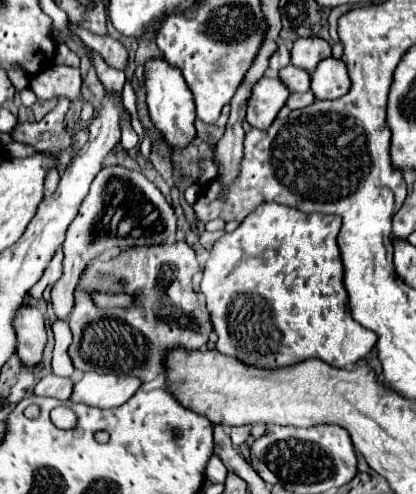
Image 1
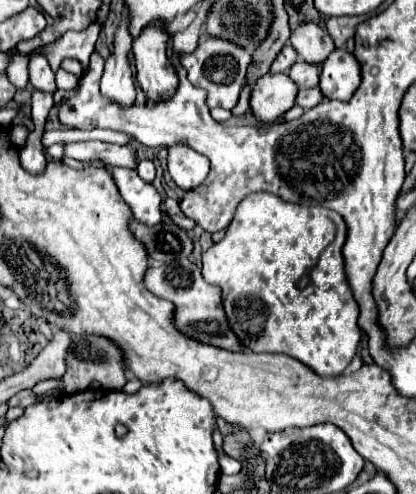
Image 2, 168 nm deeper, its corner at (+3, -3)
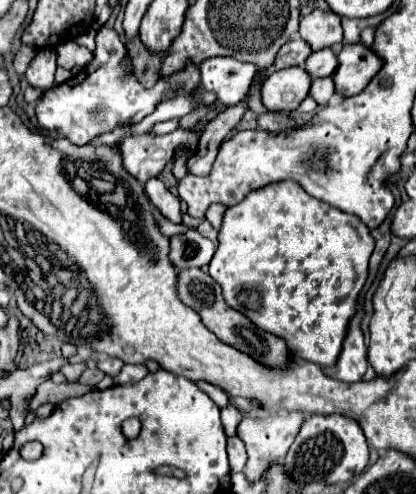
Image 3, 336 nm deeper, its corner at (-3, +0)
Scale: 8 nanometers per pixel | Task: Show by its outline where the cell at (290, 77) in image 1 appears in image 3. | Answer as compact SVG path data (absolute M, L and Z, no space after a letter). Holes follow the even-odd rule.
M330 47L314 51L306 61L306 71L310 73L312 79L328 77L336 71L336 67L338 67L338 57L336 57L336 51Z

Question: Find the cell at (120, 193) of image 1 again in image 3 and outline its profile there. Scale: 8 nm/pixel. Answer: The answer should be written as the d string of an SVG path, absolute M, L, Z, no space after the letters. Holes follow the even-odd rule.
M190 229L186 235L172 237L170 241L172 263L176 269L190 269L190 267L204 267L210 263L216 247L210 239L202 237L196 229Z

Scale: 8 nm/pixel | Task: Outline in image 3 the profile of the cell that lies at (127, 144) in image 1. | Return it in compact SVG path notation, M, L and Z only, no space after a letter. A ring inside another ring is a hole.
M154 177L152 181L146 183L146 195L154 203L154 207L162 213L162 217L166 217L172 223L182 223L180 199L174 197L158 177Z

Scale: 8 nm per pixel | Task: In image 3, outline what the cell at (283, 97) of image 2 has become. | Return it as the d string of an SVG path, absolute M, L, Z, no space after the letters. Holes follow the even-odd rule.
M302 67L274 71L262 85L262 103L268 111L294 111L310 91L310 75Z

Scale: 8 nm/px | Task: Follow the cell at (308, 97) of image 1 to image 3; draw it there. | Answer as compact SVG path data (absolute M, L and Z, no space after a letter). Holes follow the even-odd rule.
M322 77L322 79L314 79L312 87L310 87L310 95L316 99L316 103L322 107L330 101L330 97L334 95L334 81L332 77Z

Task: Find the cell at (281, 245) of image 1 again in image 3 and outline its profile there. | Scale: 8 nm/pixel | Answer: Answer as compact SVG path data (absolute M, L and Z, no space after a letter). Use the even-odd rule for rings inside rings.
M280 181L280 183L268 185L264 189L252 191L248 197L244 197L244 201L240 205L234 205L234 207L226 209L224 219L222 219L222 227L218 231L218 249L216 249L216 253L210 261L210 277L222 287L224 299L232 309L244 313L256 327L286 339L288 349L292 351L294 357L312 361L312 363L322 365L322 367L330 367L330 365L336 363L336 357L340 355L342 341L344 341L346 329L348 329L348 321L352 319L352 313L356 309L358 293L362 291L362 287L366 283L366 277L368 277L368 259L370 259L372 251L374 251L374 239L372 239L370 229L366 227L366 223L360 221L360 217L348 215L348 213L344 213L344 211L340 211L332 205L326 205L326 203L314 199L300 185L296 185L296 181Z

